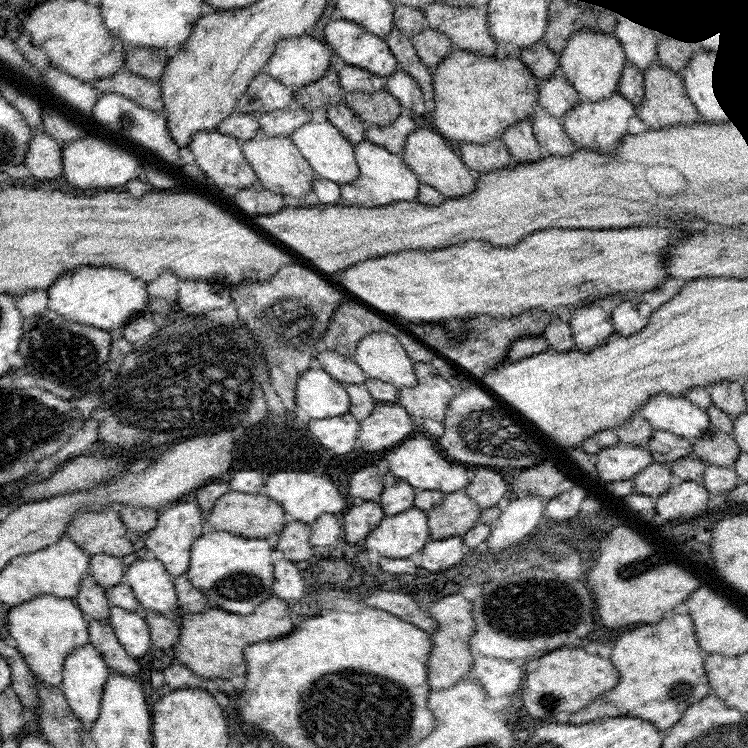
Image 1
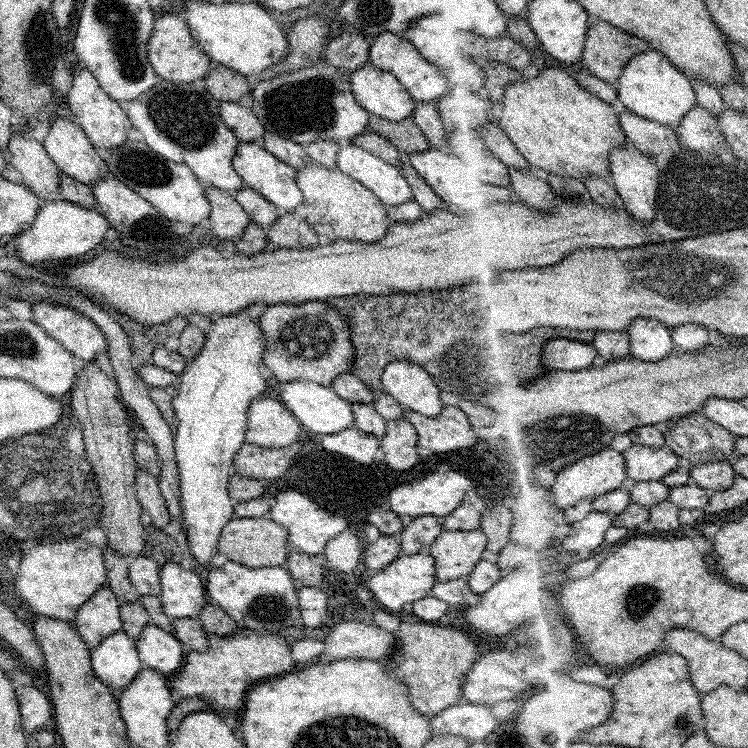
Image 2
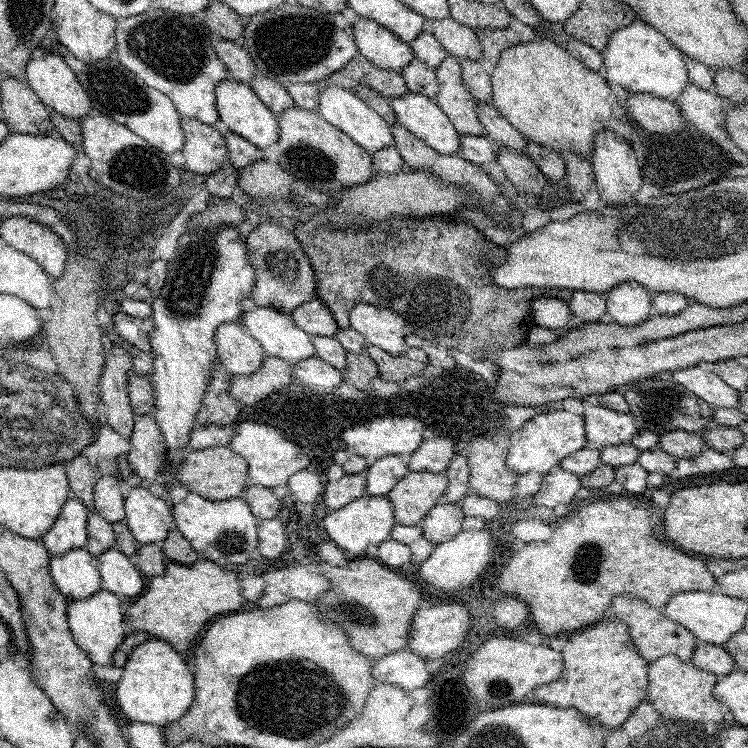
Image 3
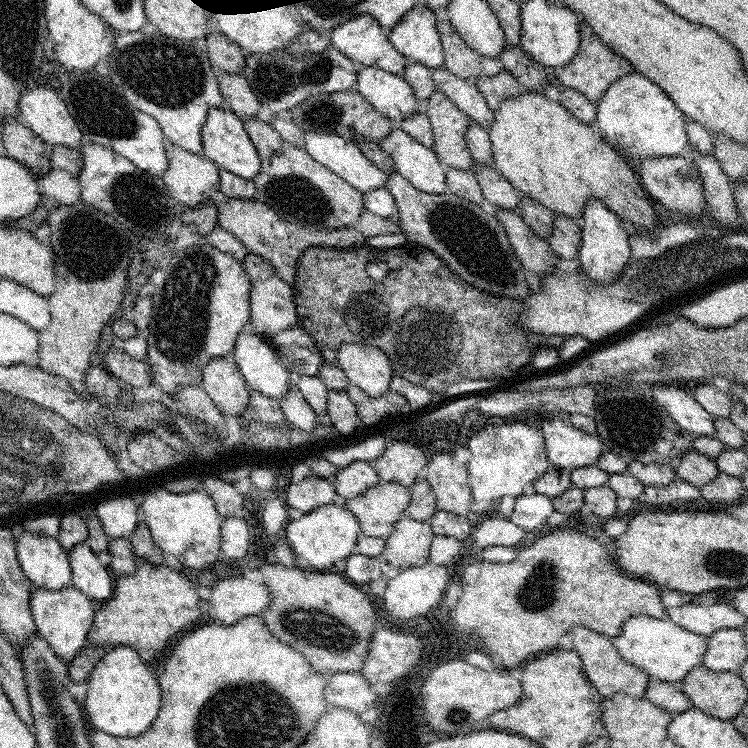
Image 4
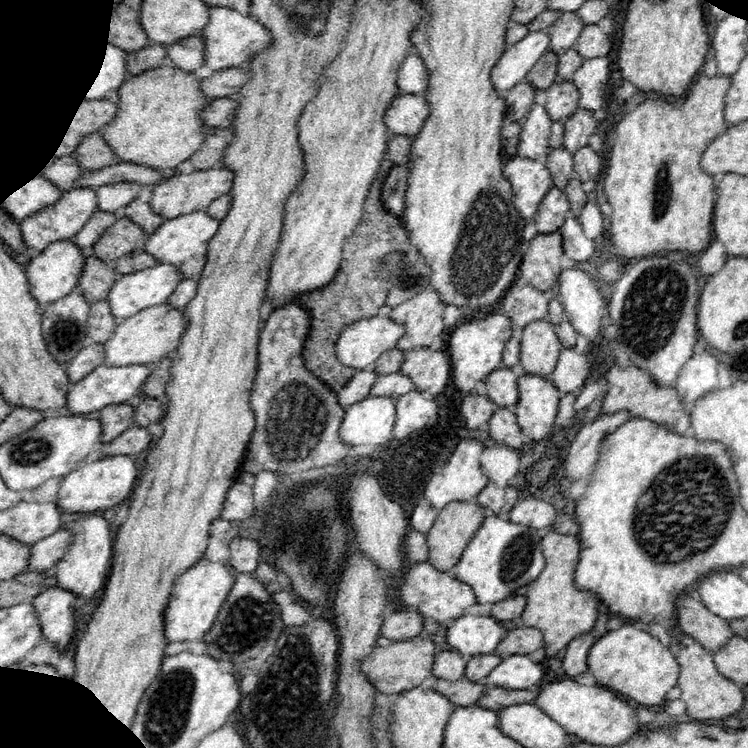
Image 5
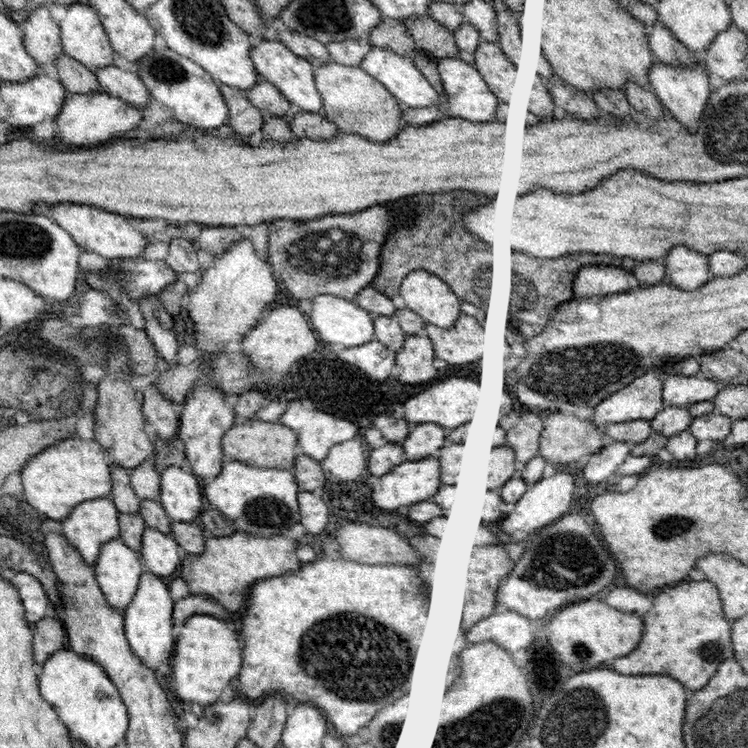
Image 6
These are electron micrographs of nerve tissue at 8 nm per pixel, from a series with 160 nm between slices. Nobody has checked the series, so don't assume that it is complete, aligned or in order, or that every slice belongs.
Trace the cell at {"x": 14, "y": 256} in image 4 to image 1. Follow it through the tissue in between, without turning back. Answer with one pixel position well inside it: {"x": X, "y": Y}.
{"x": 110, "y": 300}

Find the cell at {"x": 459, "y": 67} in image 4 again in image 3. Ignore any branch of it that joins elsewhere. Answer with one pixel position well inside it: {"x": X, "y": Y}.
{"x": 477, "y": 16}

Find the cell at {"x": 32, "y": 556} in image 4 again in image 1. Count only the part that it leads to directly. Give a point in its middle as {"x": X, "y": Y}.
{"x": 85, "y": 674}

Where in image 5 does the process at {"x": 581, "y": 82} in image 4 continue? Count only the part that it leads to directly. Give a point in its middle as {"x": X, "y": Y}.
{"x": 122, "y": 26}

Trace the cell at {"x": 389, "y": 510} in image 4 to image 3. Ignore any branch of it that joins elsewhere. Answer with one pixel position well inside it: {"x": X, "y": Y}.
{"x": 415, "y": 498}

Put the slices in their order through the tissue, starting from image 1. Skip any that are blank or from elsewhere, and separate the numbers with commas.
1, 5, 6, 2, 3, 4

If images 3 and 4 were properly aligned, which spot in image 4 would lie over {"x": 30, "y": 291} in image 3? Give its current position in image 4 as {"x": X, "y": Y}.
{"x": 23, "y": 320}

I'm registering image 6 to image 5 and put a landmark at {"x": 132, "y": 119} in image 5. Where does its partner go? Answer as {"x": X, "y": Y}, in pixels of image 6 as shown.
{"x": 569, "y": 4}

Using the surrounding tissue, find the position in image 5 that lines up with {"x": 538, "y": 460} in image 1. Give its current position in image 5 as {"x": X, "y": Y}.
{"x": 524, "y": 245}

